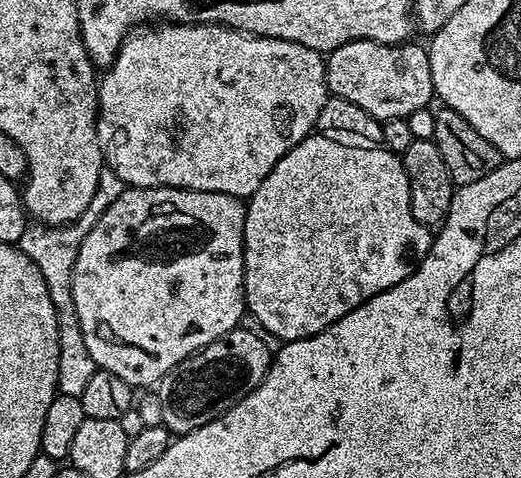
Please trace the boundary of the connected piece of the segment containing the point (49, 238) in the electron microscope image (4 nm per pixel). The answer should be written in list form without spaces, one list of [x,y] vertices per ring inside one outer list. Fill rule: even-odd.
[[[105,169],[97,181],[97,193],[93,193],[93,201],[89,201],[89,209],[77,217],[77,221],[66,223],[64,227],[49,227],[46,225],[28,225],[25,233],[21,233],[17,244],[19,250],[41,269],[41,277],[45,277],[45,289],[49,289],[49,301],[53,301],[53,309],[57,313],[57,385],[58,394],[80,395],[85,393],[85,385],[89,385],[96,365],[93,357],[89,357],[89,349],[85,349],[85,337],[81,337],[81,321],[77,321],[77,305],[73,305],[73,265],[77,261],[77,249],[81,249],[81,241],[97,225],[101,213],[121,197],[125,184],[117,173]]]

